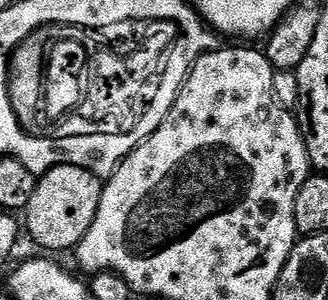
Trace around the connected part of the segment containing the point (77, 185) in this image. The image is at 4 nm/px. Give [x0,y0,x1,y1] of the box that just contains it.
[25,166,104,252]

